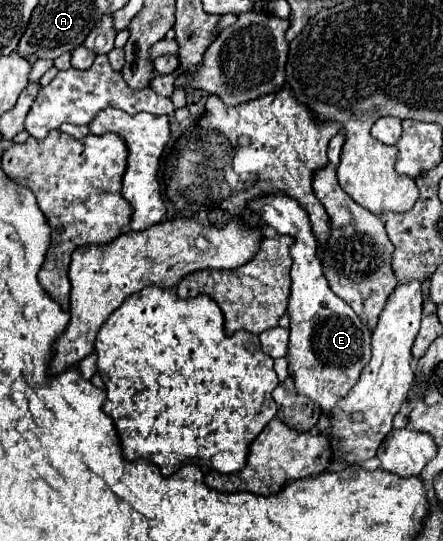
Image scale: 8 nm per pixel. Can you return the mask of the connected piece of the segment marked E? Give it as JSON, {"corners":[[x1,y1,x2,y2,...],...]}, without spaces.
{"corners":[[284,193,278,195,268,195,268,197,258,197,250,203,252,211,256,211,268,225,272,225,280,235,290,235,294,237,294,245,290,247,290,257,292,257,292,293,290,293,290,303,288,303,288,315,290,315,290,347,288,347,288,369,290,375,296,381,296,389,310,397,314,403,322,407,322,411,332,411,332,407,338,403,338,399,346,397,346,393,356,385,364,365,370,359,370,331,368,327,360,321,360,317,352,311,352,307,342,301,338,295,332,293,328,287,328,281,322,273,322,263,316,257,316,239,312,235,312,227,308,221,306,211,294,201,288,199]]}

